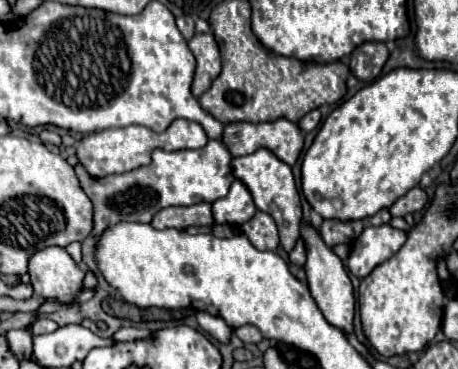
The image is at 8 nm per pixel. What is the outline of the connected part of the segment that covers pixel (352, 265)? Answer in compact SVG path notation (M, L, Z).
M389 224L377 228L365 228L359 240L355 240L351 256L347 260L347 268L357 278L365 278L379 264L391 258L407 240L403 230L391 228Z

